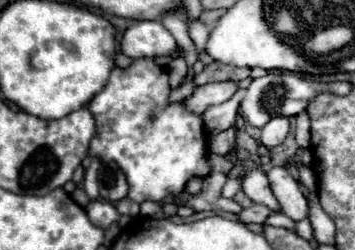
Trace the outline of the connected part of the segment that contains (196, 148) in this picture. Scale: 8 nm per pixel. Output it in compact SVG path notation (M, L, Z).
M151 58L135 60L129 68L113 68L107 86L91 100L89 110L97 120L97 136L91 142L89 156L101 156L103 160L113 160L125 172L129 182L129 198L137 204L145 200L163 202L167 196L177 196L185 190L185 184L193 176L207 176L207 134L203 130L203 116L187 112L181 102L167 104L171 88L167 82L167 72L159 68Z

